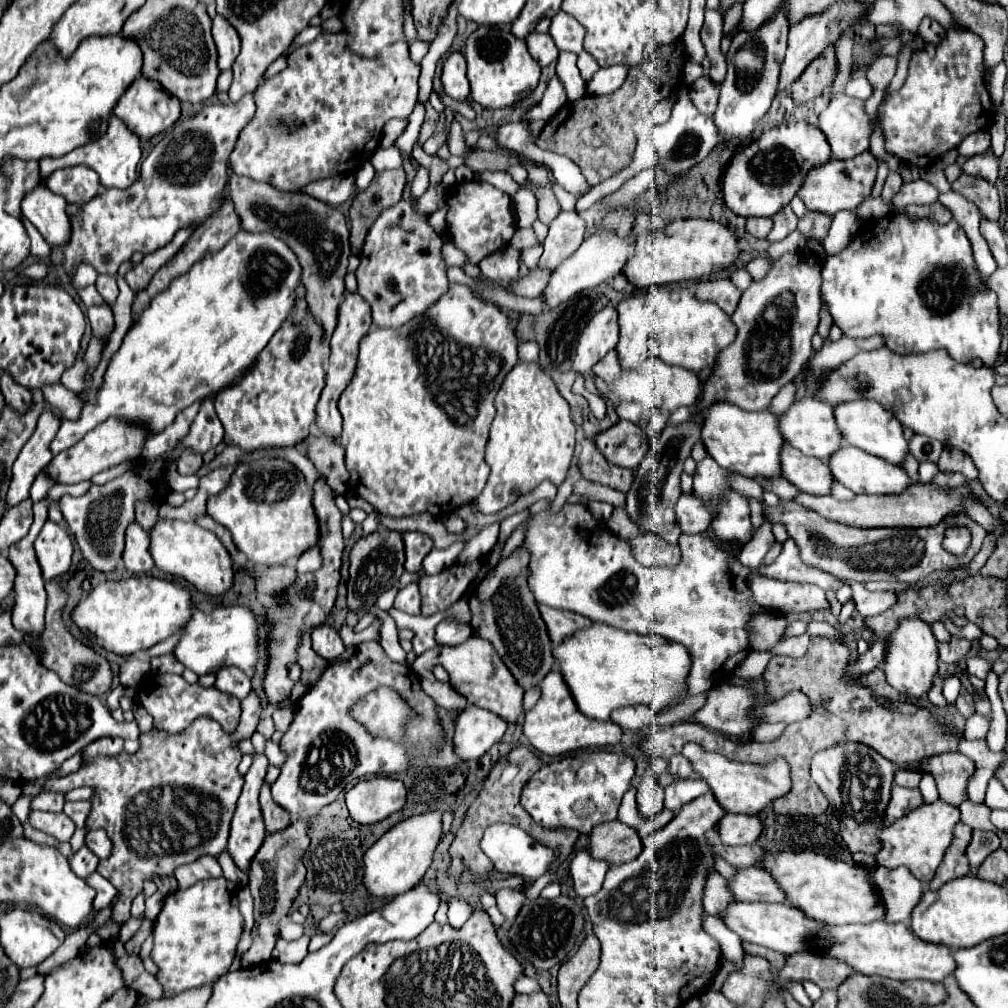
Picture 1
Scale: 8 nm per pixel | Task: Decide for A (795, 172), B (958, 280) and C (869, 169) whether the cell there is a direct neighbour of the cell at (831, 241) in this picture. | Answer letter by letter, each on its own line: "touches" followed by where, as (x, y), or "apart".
A: apart
B: touches (846, 245)
C: touches (842, 210)

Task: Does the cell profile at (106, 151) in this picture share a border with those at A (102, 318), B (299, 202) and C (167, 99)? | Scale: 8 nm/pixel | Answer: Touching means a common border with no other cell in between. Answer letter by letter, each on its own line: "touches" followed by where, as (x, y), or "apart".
A: apart
B: apart
C: touches (127, 126)

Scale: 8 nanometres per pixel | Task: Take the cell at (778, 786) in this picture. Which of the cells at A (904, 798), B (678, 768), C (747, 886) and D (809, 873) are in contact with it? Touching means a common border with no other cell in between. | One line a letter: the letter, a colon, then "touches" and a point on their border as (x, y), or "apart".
A: apart
B: touches (689, 760)
C: apart
D: apart

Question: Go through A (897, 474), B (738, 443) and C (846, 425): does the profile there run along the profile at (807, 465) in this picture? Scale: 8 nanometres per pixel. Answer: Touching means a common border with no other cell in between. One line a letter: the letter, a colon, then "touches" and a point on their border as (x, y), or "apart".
A: touches (830, 471)
B: touches (779, 459)
C: apart

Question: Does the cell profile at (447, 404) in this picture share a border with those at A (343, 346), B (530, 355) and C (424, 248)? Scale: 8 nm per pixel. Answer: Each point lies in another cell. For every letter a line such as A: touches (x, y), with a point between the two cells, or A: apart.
A: touches (349, 383)
B: touches (517, 350)
C: touches (414, 317)

